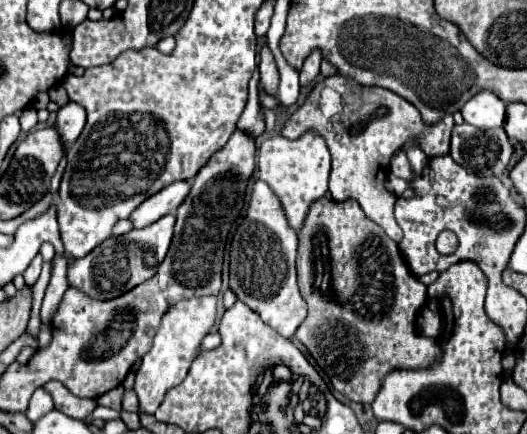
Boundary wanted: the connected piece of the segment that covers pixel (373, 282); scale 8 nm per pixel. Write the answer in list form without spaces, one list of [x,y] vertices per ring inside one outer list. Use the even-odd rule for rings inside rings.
[[[316,199],[316,203],[312,203],[310,211],[308,211],[308,219],[304,221],[304,227],[300,229],[300,235],[298,235],[298,261],[296,261],[296,269],[298,269],[298,287],[300,287],[300,293],[304,297],[304,301],[308,303],[308,317],[304,319],[304,323],[296,329],[294,337],[308,349],[308,353],[314,357],[314,361],[318,363],[318,367],[326,373],[326,377],[330,379],[332,387],[336,391],[340,391],[342,395],[346,395],[348,399],[352,401],[358,401],[358,403],[372,403],[372,399],[376,397],[378,389],[380,389],[380,383],[384,379],[386,373],[390,373],[392,369],[400,369],[400,367],[430,367],[432,363],[436,363],[440,359],[440,345],[436,343],[436,339],[428,339],[420,333],[420,327],[416,327],[416,319],[422,311],[422,307],[426,305],[428,301],[428,295],[426,295],[426,285],[420,283],[412,271],[408,269],[400,249],[398,249],[398,243],[394,243],[392,239],[388,239],[388,235],[384,233],[382,227],[378,227],[376,223],[372,223],[370,219],[366,219],[366,215],[362,213],[360,205],[356,201],[332,201],[332,199]]]

